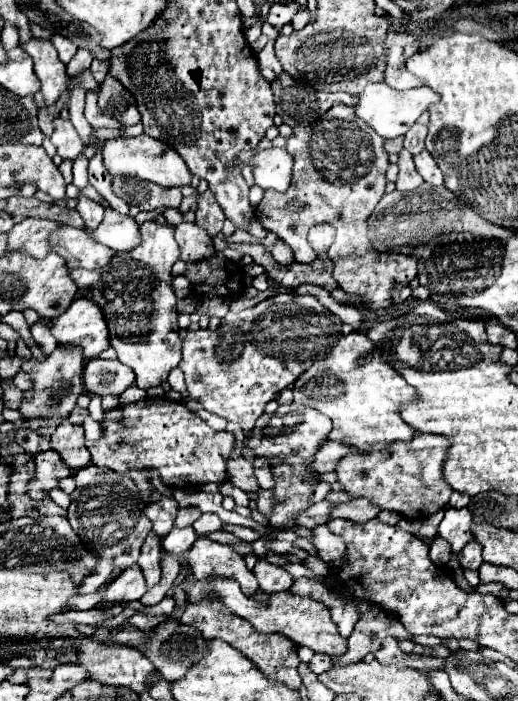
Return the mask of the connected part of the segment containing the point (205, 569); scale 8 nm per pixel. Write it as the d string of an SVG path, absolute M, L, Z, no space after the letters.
M198 538L194 546L188 550L188 568L194 578L206 580L210 574L226 576L240 582L244 594L258 592L258 582L254 574L248 570L244 558L234 552L230 546L222 546L218 542Z

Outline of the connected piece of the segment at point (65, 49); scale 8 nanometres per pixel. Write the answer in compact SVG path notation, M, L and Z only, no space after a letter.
M52 36L52 44L54 44L54 48L58 50L58 56L60 56L60 60L64 62L64 64L68 64L70 60L72 60L72 56L76 54L76 46L68 40L68 38L64 38L64 36Z

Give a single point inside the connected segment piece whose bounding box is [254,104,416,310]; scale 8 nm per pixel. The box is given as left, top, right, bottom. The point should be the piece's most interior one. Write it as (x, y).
(339, 165)

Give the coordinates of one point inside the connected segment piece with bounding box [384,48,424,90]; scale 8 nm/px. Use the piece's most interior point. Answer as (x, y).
(396, 75)

